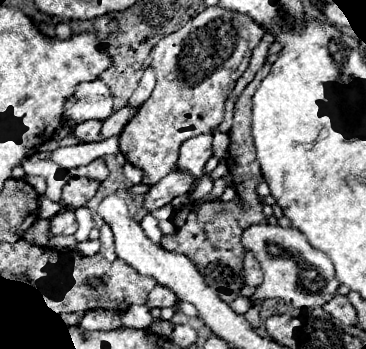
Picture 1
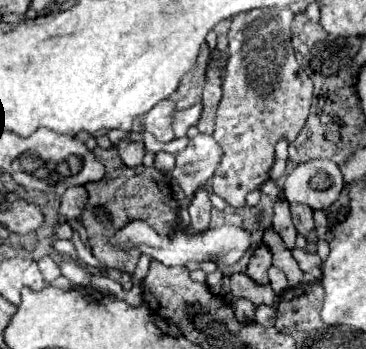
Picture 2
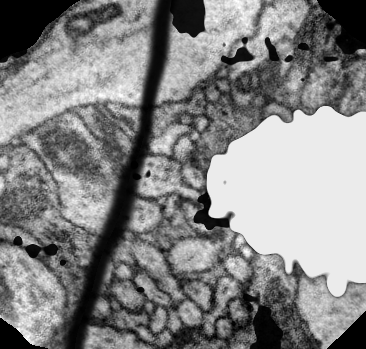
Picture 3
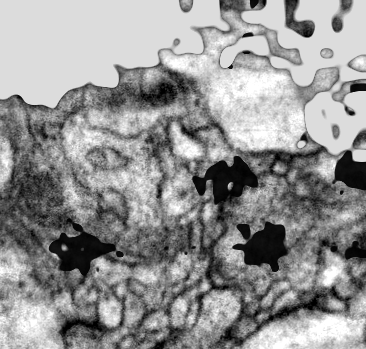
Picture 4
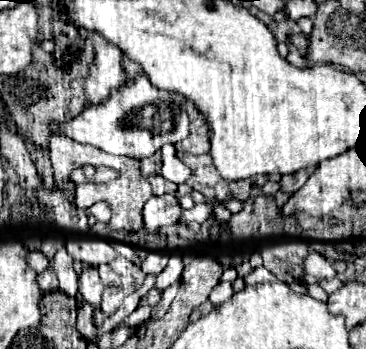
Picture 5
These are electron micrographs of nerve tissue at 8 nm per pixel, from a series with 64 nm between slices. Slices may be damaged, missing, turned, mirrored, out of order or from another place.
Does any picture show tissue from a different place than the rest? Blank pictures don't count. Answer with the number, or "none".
none

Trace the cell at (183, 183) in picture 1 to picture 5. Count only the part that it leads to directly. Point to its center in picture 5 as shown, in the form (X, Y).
(156, 264)

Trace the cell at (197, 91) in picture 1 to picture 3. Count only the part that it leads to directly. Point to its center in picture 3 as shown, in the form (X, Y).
(73, 152)

